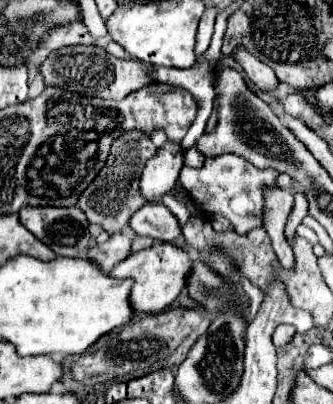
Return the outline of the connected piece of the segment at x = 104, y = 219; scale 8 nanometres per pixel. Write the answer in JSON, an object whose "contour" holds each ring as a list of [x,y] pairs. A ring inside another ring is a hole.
{"contour":[[[121,132],[117,140],[113,140],[109,156],[105,160],[105,166],[97,174],[97,178],[83,190],[79,196],[77,206],[85,212],[89,224],[101,226],[109,234],[117,234],[123,230],[127,220],[135,210],[145,206],[147,200],[141,196],[141,190],[137,188],[137,180],[141,178],[145,162],[155,154],[155,144],[151,142],[147,132]]]}

